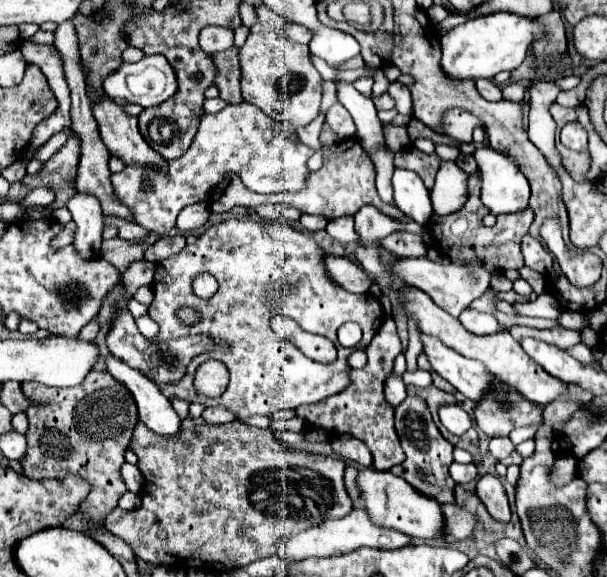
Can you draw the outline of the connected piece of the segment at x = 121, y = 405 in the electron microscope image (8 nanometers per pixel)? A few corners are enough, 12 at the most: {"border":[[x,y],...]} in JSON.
{"border":[[108,372],[24,382],[32,480],[92,486],[66,528],[102,526],[138,410]]}

